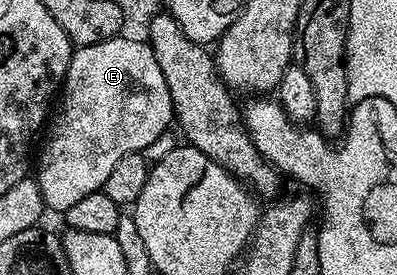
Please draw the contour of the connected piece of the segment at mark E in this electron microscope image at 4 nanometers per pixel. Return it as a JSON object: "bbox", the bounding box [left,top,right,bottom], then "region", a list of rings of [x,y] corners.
{"bbox":[35,38,174,213],"region":[[[125,38],[99,41],[95,45],[76,48],[73,52],[55,118],[47,127],[49,140],[41,151],[41,168],[35,171],[38,187],[42,191],[42,201],[50,212],[63,213],[71,209],[75,201],[87,197],[87,193],[102,190],[111,169],[115,169],[119,162],[119,157],[127,157],[127,153],[132,151],[145,152],[151,141],[166,134],[174,126],[171,93],[167,89],[167,81],[163,81],[159,61],[155,61],[155,53],[148,42],[141,40],[140,43],[137,39]]]}

